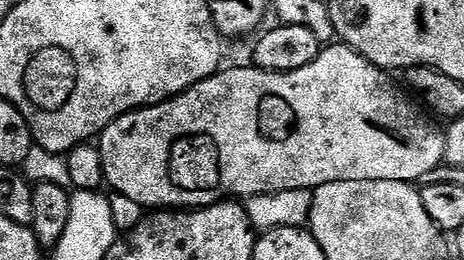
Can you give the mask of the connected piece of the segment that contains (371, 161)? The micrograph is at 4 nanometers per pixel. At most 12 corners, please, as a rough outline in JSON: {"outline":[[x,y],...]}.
{"outline":[[380,67],[221,69],[99,135],[148,212],[419,183],[444,134]]}

